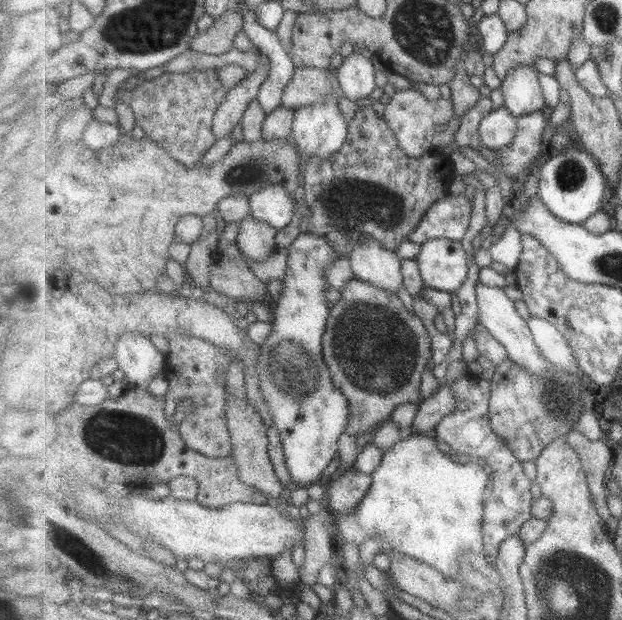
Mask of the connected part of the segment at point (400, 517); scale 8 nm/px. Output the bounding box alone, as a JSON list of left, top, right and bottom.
[334,433,507,600]

